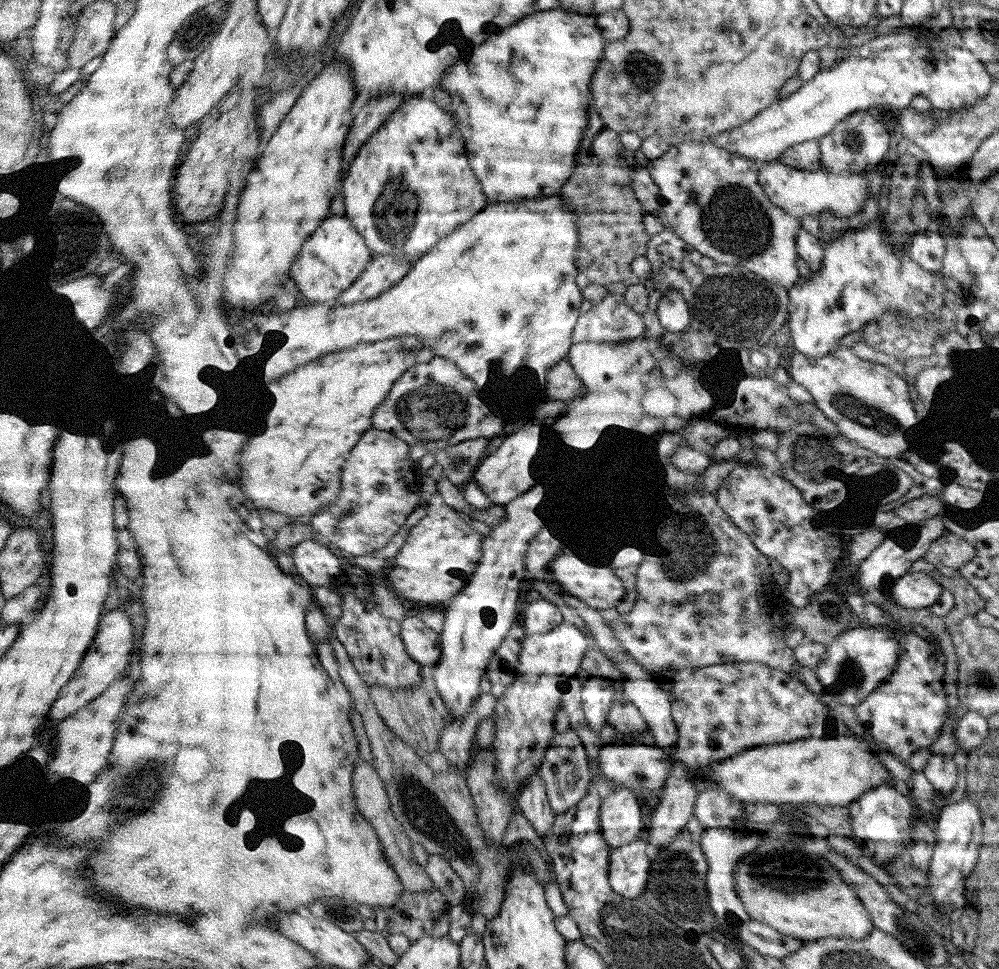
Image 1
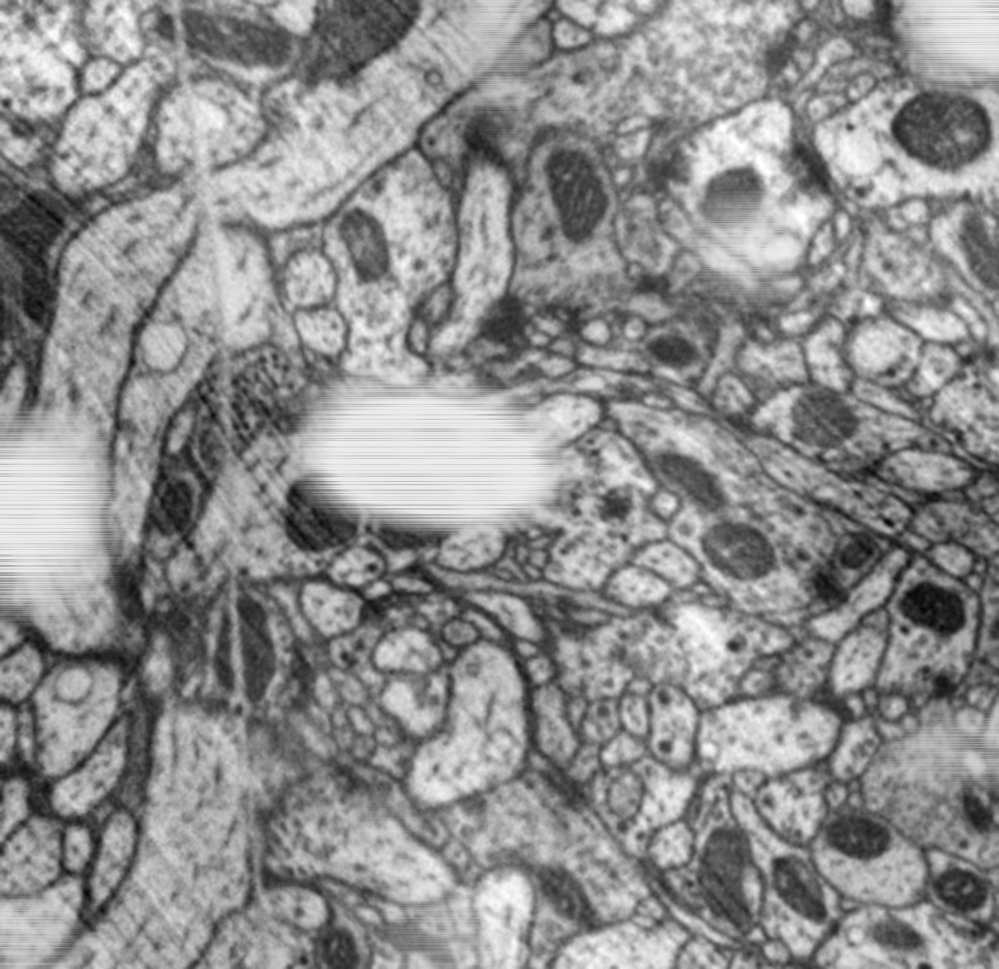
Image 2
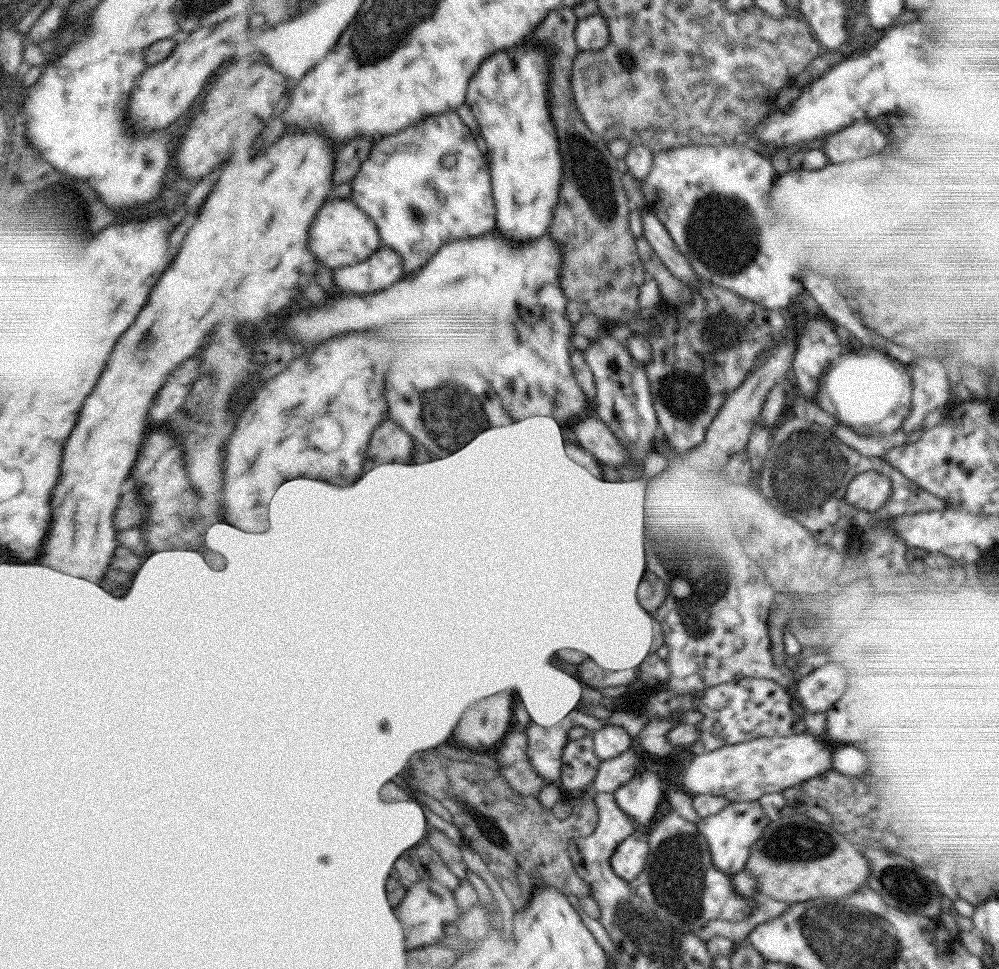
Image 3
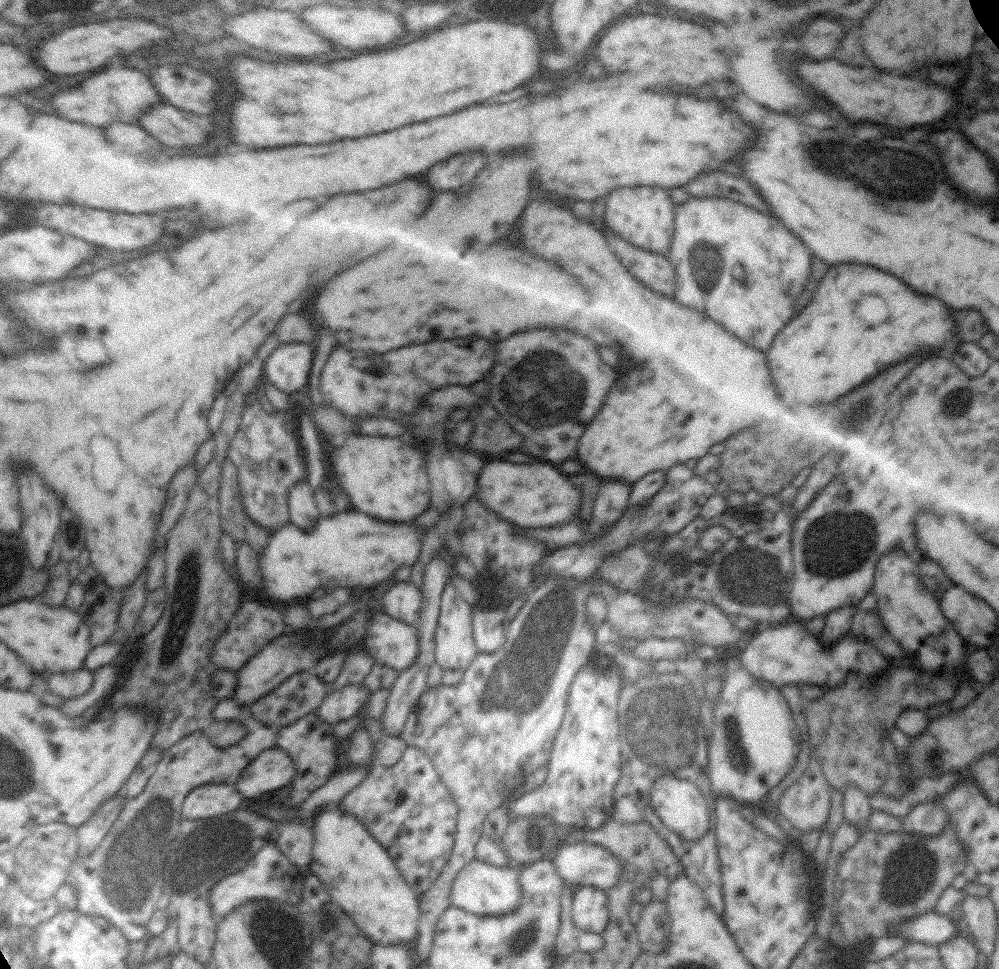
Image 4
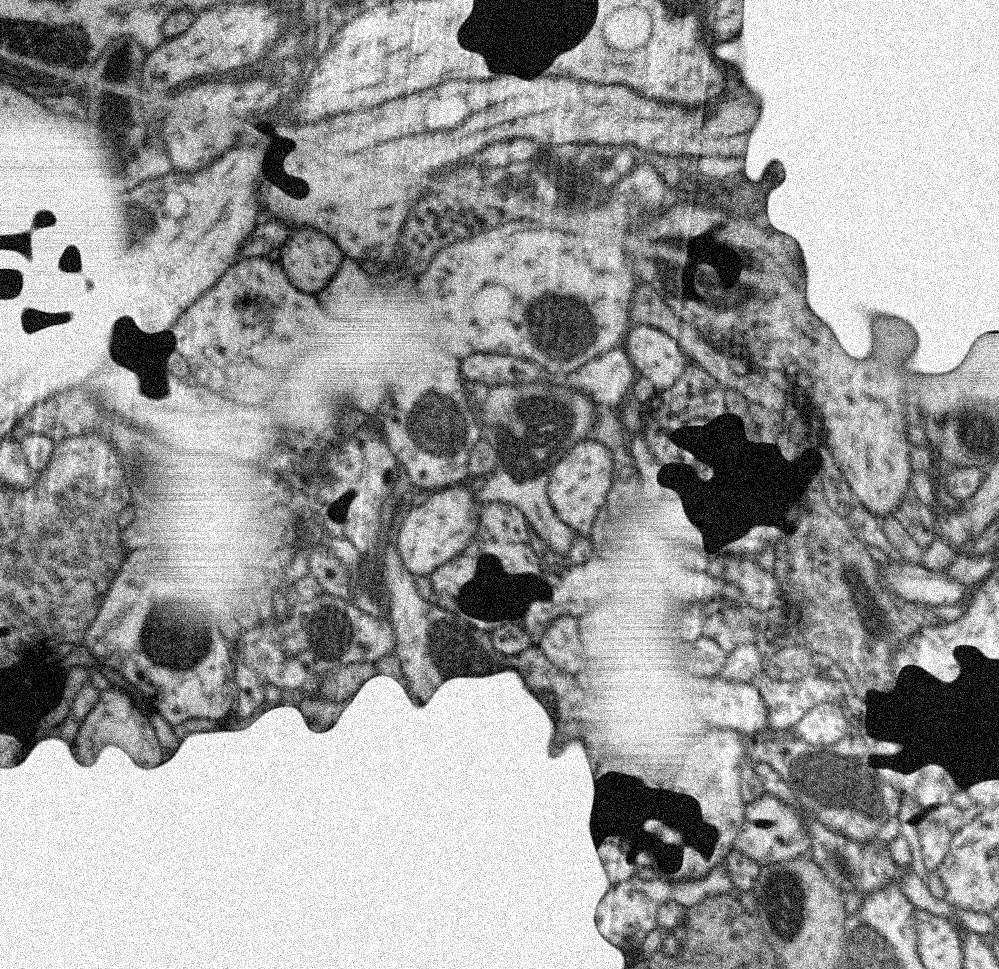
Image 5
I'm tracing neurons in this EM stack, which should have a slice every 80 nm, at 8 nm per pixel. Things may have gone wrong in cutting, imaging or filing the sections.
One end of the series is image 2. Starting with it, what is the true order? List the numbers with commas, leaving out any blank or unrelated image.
2, 5, 3, 4, 1

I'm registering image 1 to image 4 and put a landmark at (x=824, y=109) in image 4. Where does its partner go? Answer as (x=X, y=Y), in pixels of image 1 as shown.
(x=327, y=19)

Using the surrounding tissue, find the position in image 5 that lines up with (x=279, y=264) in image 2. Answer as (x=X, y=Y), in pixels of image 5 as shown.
(x=310, y=224)

